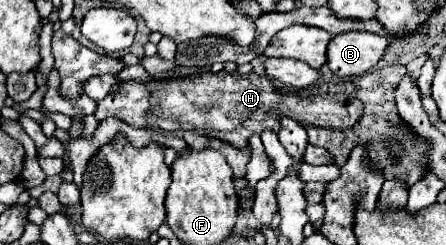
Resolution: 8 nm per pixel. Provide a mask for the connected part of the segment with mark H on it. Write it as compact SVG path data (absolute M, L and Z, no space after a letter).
M206 71L184 79L152 79L150 83L124 81L112 93L108 93L96 105L94 117L98 121L116 117L136 129L164 129L180 131L190 129L200 135L218 137L232 143L234 147L246 147L250 135L270 129L278 133L278 117L286 115L298 123L312 123L336 131L350 129L362 117L362 101L346 95L320 95L320 97L292 97L278 95L276 85L270 77L228 71Z

